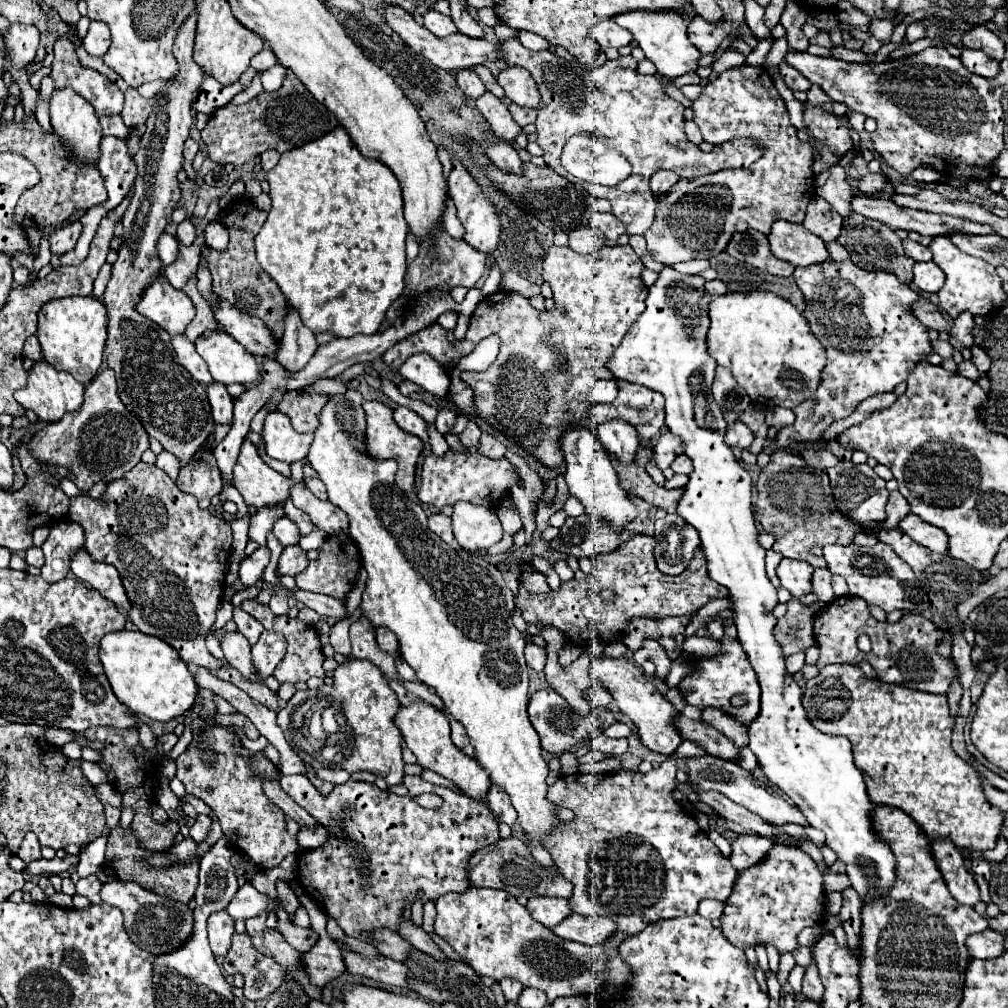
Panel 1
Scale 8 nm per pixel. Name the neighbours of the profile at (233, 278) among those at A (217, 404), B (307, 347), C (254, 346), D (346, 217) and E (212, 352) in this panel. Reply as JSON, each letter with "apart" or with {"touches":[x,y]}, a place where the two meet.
{"A":"apart","B":{"touches":[283,321]},"C":{"touches":[249,315]},"D":{"touches":[263,268]},"E":"apart"}

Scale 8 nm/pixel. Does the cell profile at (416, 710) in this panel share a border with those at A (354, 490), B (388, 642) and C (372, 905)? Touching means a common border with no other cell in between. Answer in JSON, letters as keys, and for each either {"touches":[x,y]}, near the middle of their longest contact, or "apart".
{"A":{"touches":[483,769]},"B":"apart","C":{"touches":[470,796]}}

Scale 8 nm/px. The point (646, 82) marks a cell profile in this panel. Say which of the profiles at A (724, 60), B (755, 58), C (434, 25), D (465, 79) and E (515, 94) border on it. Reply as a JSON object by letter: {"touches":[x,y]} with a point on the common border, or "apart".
{"A":"apart","B":"apart","C":{"touches":[437,35]},"D":{"touches":[464,68]},"E":{"touches":[532,78]}}

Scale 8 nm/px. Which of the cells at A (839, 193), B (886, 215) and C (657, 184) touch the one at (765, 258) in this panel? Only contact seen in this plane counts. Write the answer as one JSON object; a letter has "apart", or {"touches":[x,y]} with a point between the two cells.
{"A":"apart","B":"apart","C":"apart"}

